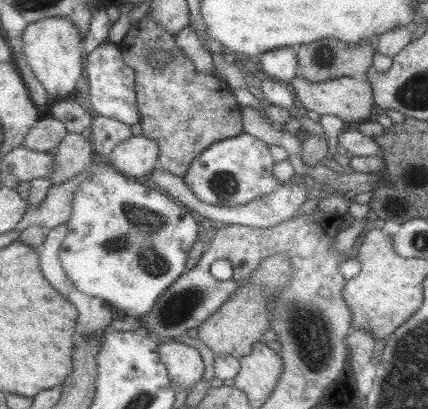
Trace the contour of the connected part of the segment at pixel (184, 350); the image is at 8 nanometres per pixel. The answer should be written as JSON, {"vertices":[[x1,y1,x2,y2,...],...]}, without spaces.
{"vertices":[[175,340,163,341,158,352,170,378,179,389,187,389,189,392,191,387,203,378,205,365,195,347]]}

